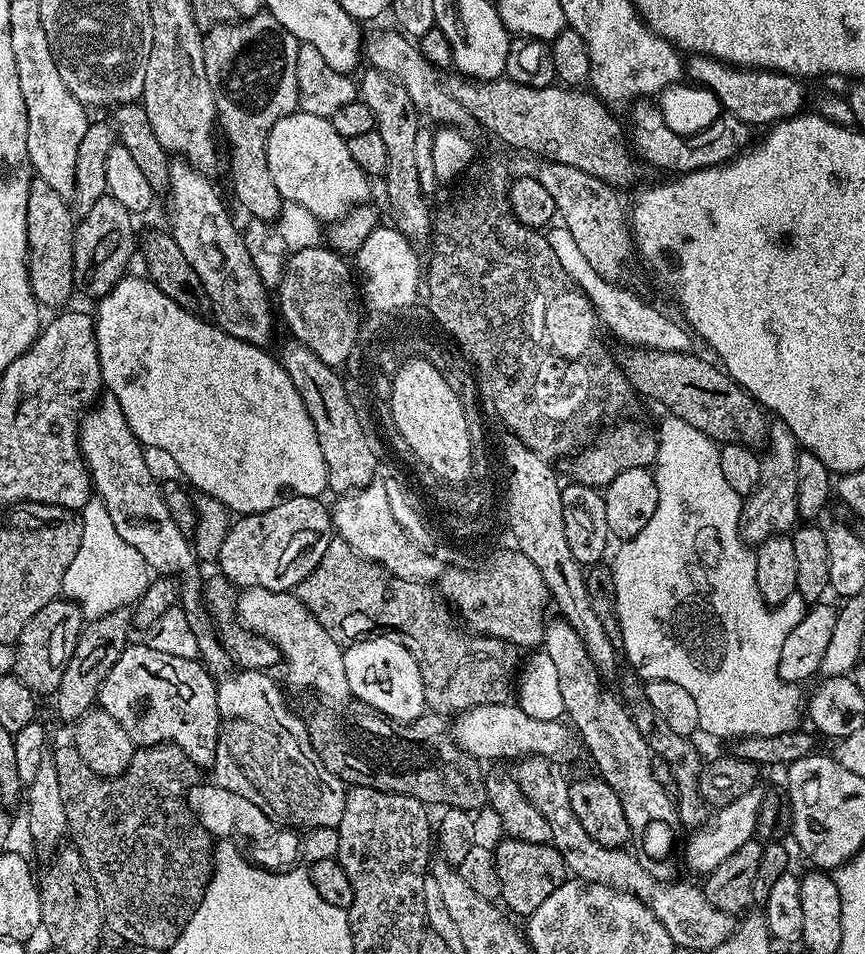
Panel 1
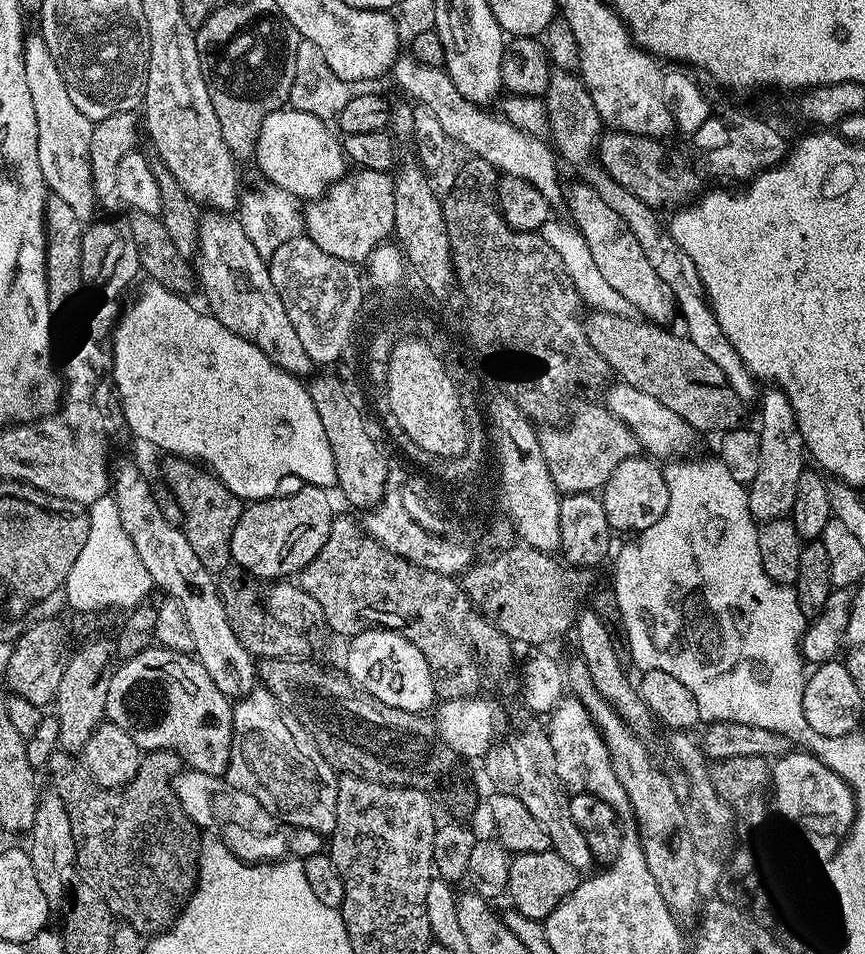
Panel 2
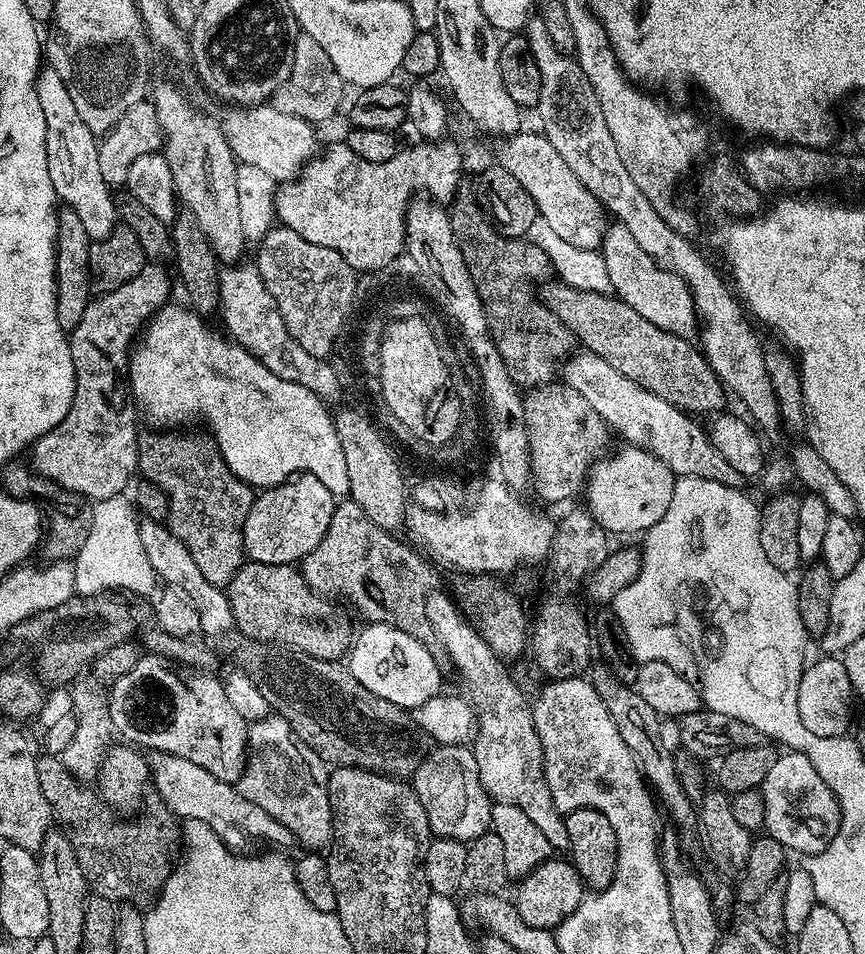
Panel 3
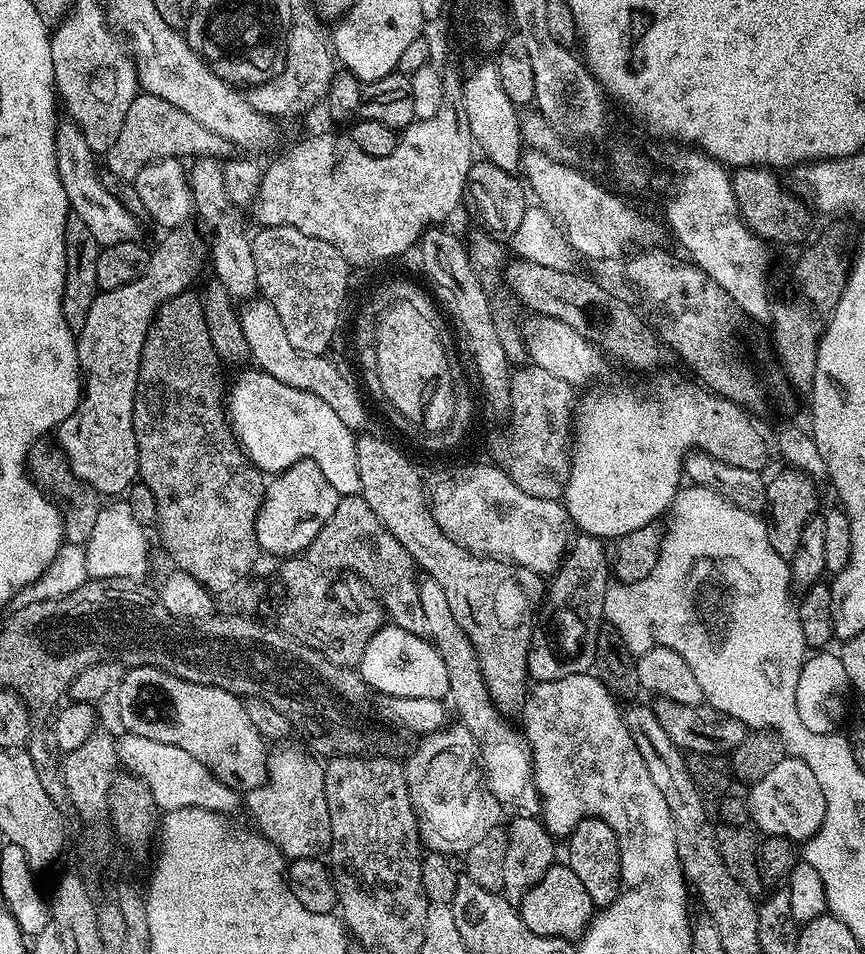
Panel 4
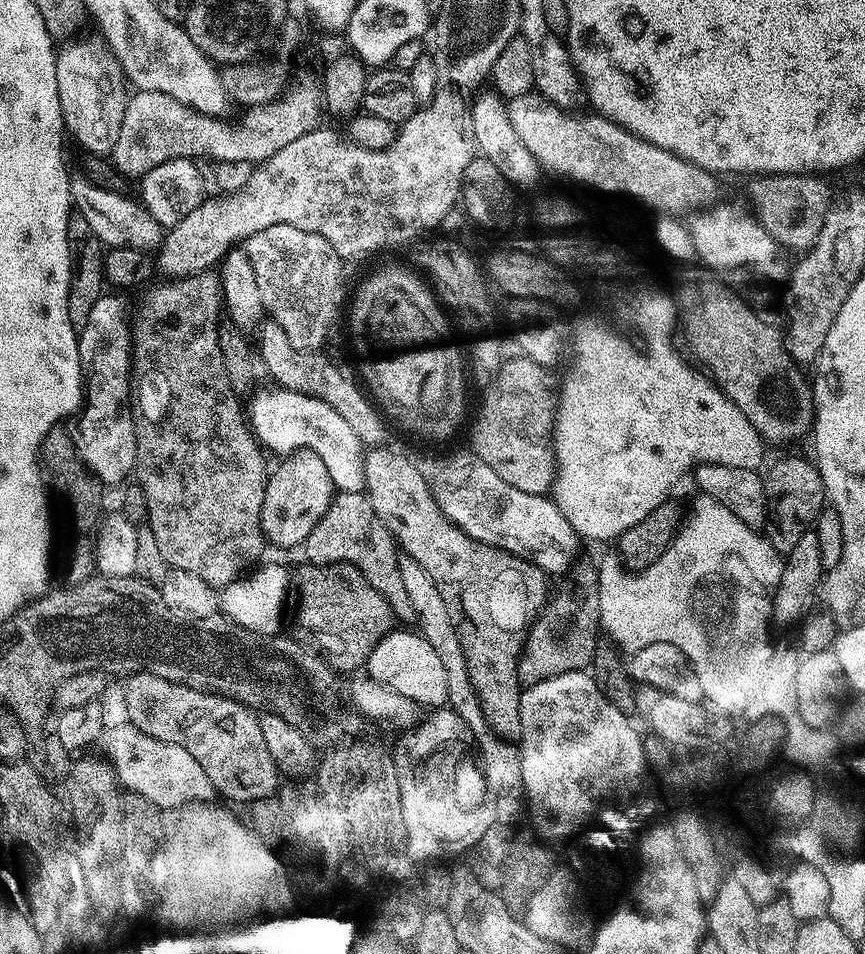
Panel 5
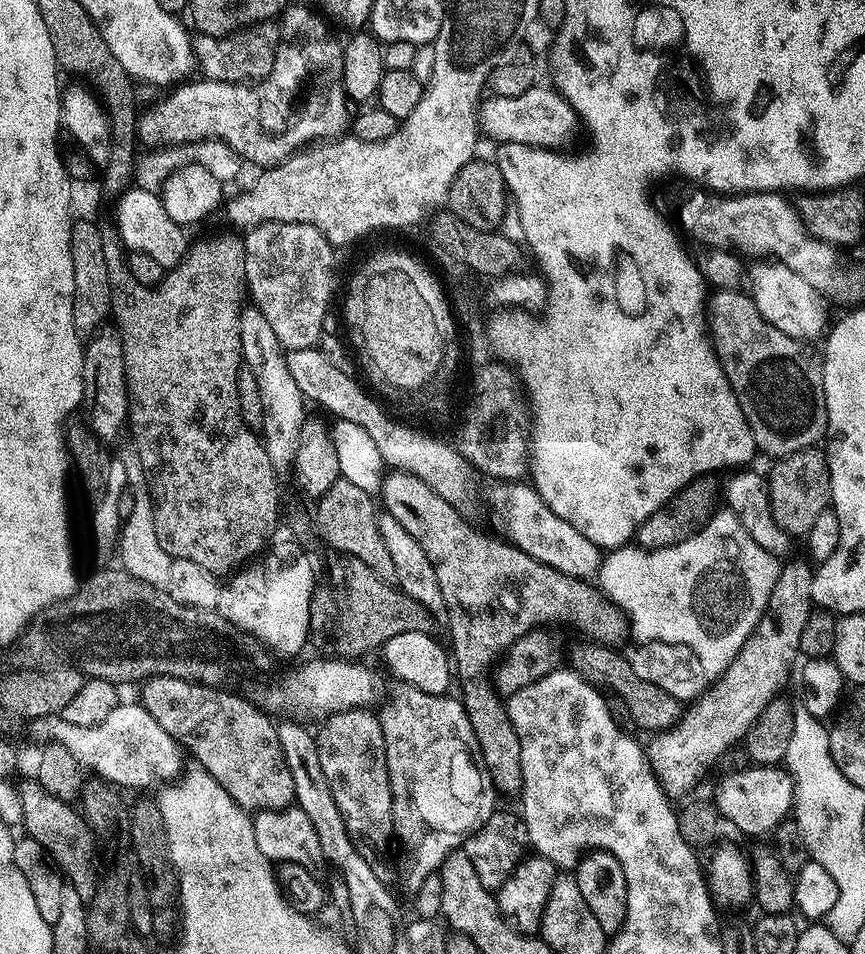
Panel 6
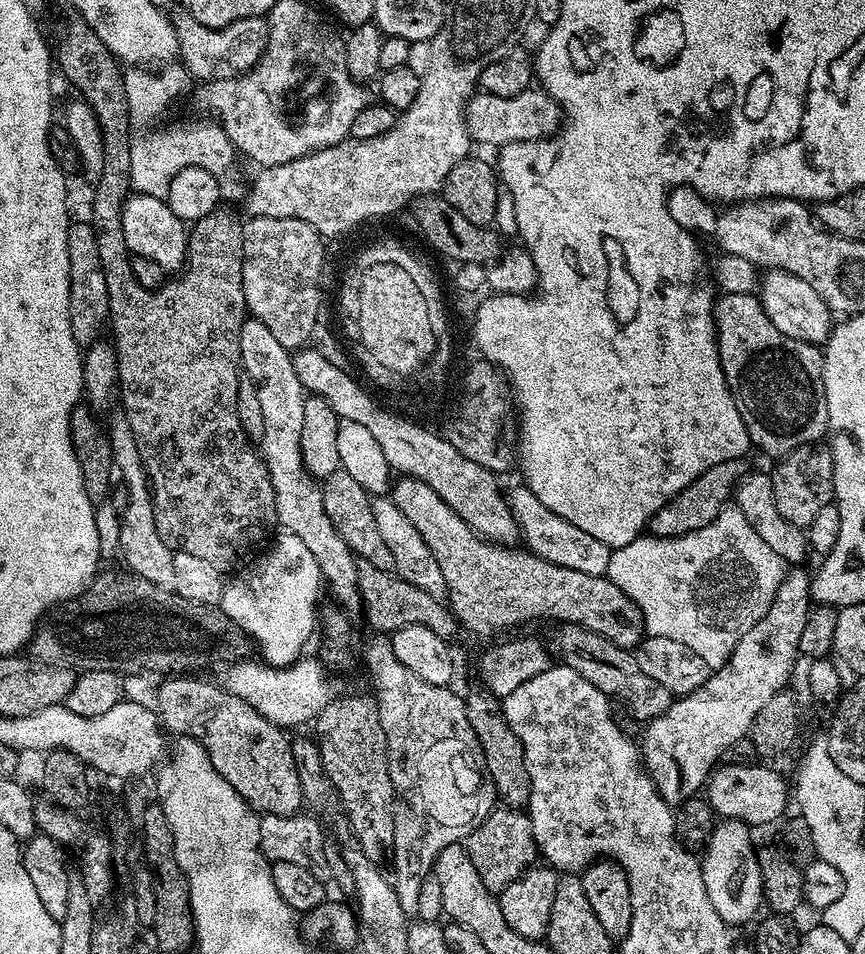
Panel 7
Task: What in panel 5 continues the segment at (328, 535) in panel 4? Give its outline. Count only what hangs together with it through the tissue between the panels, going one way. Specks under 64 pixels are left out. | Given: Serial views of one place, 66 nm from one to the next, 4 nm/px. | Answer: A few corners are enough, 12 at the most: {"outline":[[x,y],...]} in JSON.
{"outline":[[337,491],[302,545],[353,564],[413,619],[392,531],[364,492]]}

